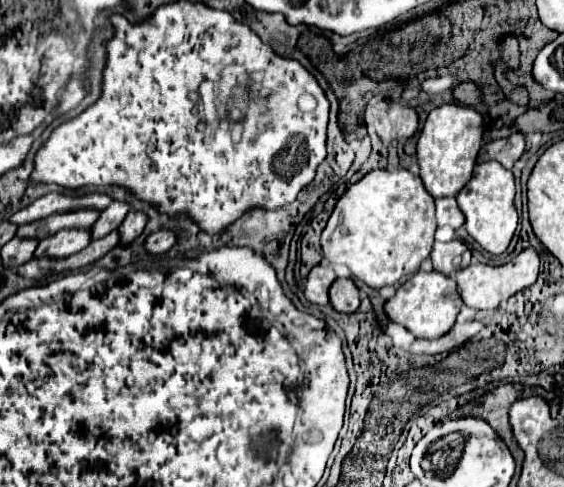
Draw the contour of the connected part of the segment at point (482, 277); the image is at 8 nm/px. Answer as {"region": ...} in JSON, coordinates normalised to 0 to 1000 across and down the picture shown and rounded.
{"region":[[[934,509],[892,546],[835,542],[824,554],[814,554],[810,583],[814,583],[814,604],[828,628],[846,637],[867,637],[867,632],[881,632],[892,616],[902,616],[910,604],[949,583],[952,567],[956,567],[956,522],[949,509]]]}

